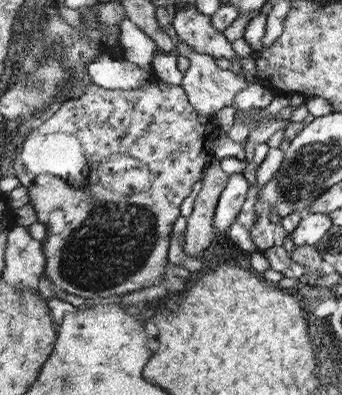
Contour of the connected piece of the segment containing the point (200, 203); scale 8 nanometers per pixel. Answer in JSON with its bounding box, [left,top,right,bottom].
[183,159,229,257]

